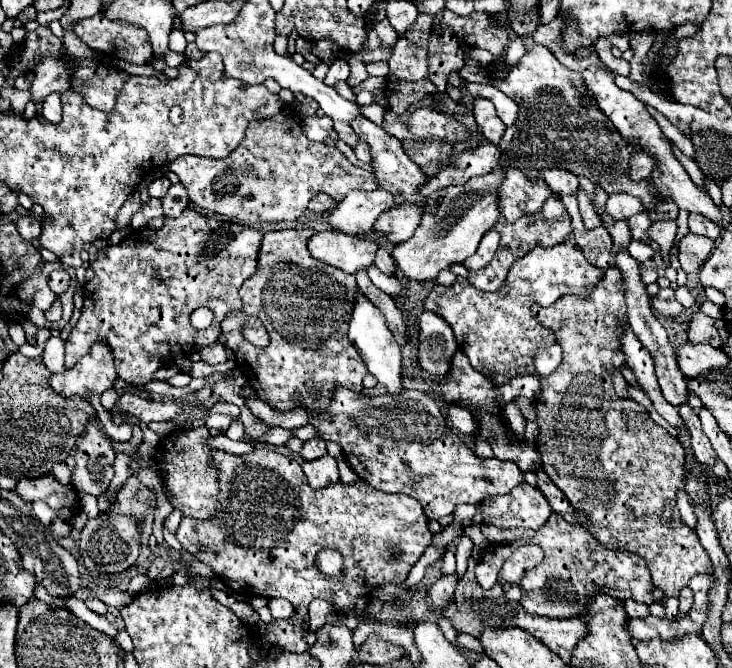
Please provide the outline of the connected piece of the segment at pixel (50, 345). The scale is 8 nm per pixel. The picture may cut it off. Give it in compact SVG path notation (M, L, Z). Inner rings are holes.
M52 336L52 338L46 342L42 360L44 360L44 364L48 366L48 370L50 370L52 374L64 372L64 340Z

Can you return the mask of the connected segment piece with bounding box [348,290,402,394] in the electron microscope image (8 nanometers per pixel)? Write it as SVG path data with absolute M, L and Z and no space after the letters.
M358 290L354 294L354 310L352 320L348 324L348 338L354 342L358 354L362 356L364 364L368 366L368 372L380 382L386 384L390 394L396 394L402 390L402 376L400 376L400 346L394 340L392 332L386 326L384 314Z

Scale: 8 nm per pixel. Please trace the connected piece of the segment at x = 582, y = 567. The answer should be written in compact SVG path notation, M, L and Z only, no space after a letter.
M553 513L547 524L540 528L540 546L544 560L540 562L540 578L522 578L518 584L502 584L510 600L520 602L528 612L548 618L572 618L584 614L590 592L606 592L612 598L634 598L636 602L652 604L652 582L648 568L640 556L626 550L608 550L592 538L588 530L570 530L572 524Z

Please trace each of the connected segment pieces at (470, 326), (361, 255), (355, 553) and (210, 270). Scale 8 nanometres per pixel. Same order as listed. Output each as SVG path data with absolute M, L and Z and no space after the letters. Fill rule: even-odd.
M564 242L564 244L556 244L552 248L534 248L532 252L528 252L528 256L516 260L516 264L512 264L508 278L506 278L504 286L500 288L500 292L498 290L496 292L480 292L466 278L458 278L448 288L436 284L424 300L424 310L438 314L452 326L452 330L456 334L456 342L458 342L460 350L470 358L470 364L474 370L478 370L480 374L484 374L488 380L492 380L496 384L506 384L512 376L534 372L532 350L554 344L554 332L546 330L536 318L532 318L530 306L534 302L550 306L560 296L566 296L566 294L588 296L590 290L596 288L596 284L600 282L602 276L604 276L604 270L592 266L574 244Z
M328 230L316 232L308 240L308 252L312 258L348 274L372 266L376 250L378 242L372 236L352 236Z
M254 448L242 456L214 450L210 458L218 470L220 484L214 514L208 520L182 518L176 536L182 548L194 554L198 560L204 560L232 592L244 596L286 598L294 606L295 612L291 618L276 619L266 627L266 640L282 646L288 652L308 650L304 632L309 630L308 606L314 598L334 600L332 604L336 604L338 610L350 610L360 598L368 598L372 588L380 584L404 584L412 566L432 544L428 518L422 506L406 494L384 494L364 480L358 480L356 484L336 482L328 488L312 490L294 458L268 448ZM390 546L400 548L400 560L388 560ZM326 548L338 550L344 558L340 578L324 576L316 566L316 554Z
M186 208L182 216L166 218L166 224L160 230L140 228L132 230L116 246L92 246L88 254L94 278L84 286L82 316L66 340L66 366L70 368L70 364L76 364L76 360L80 360L96 340L104 340L114 352L118 378L140 386L148 384L152 374L166 362L172 362L182 354L186 356L190 352L200 352L200 348L214 344L220 334L222 318L230 310L242 310L238 290L242 282L256 270L256 252L262 236L264 234L254 228L220 222ZM200 306L210 308L214 314L212 324L204 330L196 330L190 324L190 314Z

